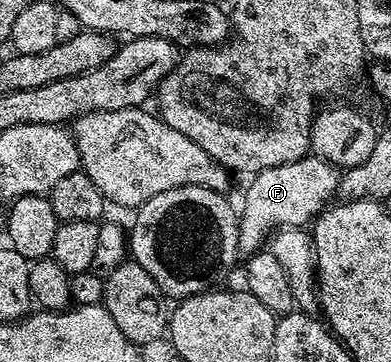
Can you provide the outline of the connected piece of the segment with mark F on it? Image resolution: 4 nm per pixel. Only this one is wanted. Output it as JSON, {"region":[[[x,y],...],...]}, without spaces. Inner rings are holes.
{"region":[[[310,154],[283,166],[264,168],[250,180],[253,181],[245,192],[245,205],[240,205],[239,227],[235,233],[237,248],[245,258],[262,251],[267,238],[278,228],[305,228],[330,203],[341,185],[341,172],[331,162]]]}

